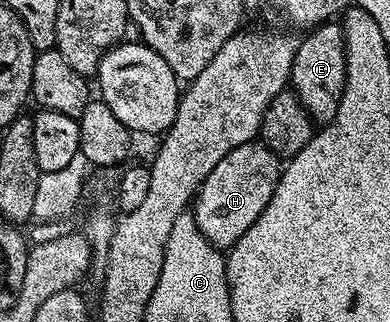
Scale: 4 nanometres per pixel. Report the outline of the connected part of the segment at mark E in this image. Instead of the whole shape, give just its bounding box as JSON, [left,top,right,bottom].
[289,22,345,126]

